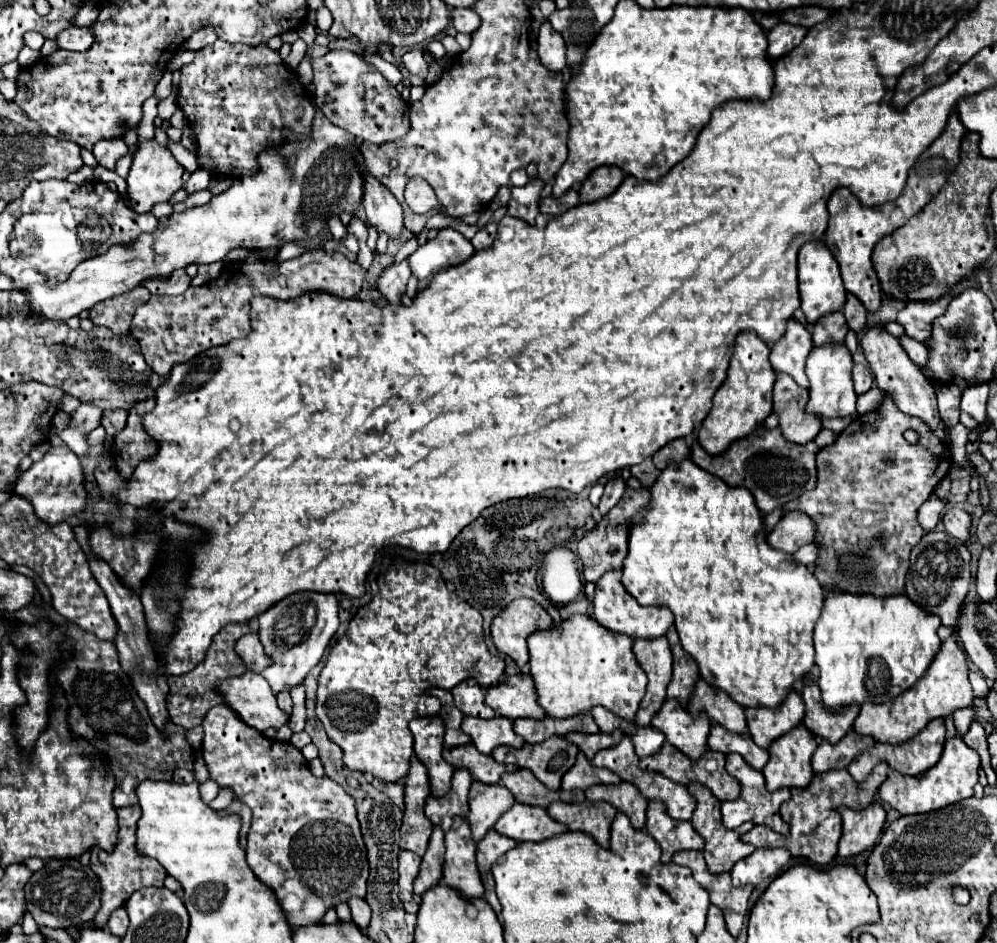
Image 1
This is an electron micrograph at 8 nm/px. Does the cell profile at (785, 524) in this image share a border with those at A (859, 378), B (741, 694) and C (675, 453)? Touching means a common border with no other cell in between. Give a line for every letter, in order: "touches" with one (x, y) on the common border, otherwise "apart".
A: apart
B: touches (776, 548)
C: apart

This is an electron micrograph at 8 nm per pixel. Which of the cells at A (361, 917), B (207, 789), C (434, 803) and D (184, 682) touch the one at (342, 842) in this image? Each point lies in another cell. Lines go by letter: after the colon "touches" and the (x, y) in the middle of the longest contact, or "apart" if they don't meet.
A: touches (356, 896)
B: touches (215, 782)
C: apart
D: touches (208, 711)

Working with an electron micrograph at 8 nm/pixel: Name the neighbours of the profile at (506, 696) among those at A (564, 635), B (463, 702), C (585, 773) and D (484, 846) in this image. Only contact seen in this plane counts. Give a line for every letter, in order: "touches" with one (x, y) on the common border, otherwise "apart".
A: touches (537, 696)
B: touches (488, 704)
C: apart
D: apart

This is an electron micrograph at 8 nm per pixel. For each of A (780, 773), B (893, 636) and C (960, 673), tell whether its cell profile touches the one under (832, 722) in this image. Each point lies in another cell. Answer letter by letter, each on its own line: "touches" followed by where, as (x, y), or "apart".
A: touches (811, 731)
B: touches (833, 708)
C: touches (855, 718)

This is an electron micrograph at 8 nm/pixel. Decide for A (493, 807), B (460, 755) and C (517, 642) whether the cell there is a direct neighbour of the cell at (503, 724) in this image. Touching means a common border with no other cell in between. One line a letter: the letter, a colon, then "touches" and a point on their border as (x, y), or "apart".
A: apart
B: touches (478, 749)
C: apart

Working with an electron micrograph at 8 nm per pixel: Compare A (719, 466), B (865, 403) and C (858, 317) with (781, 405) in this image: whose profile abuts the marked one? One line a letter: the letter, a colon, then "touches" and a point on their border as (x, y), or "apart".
A: touches (791, 440)
B: apart
C: apart

